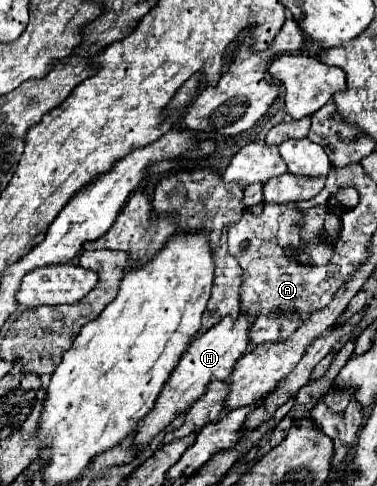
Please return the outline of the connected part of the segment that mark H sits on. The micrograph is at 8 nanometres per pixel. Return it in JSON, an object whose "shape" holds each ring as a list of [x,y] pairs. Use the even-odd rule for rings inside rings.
{"shape":[[[241,314],[237,320],[221,320],[219,324],[215,324],[213,328],[209,328],[207,332],[203,332],[189,344],[189,348],[183,352],[179,364],[171,372],[171,378],[163,386],[159,400],[155,402],[155,408],[145,416],[141,428],[137,430],[137,434],[133,438],[135,452],[143,452],[143,448],[147,448],[147,444],[165,426],[169,426],[181,412],[187,412],[187,408],[191,408],[191,404],[197,402],[205,394],[207,386],[213,380],[227,380],[235,360],[239,356],[243,356],[249,346],[249,328],[251,328],[249,320],[251,318],[247,318],[247,314]]]}

